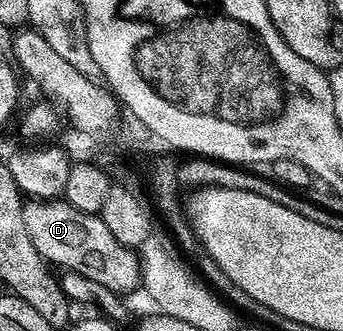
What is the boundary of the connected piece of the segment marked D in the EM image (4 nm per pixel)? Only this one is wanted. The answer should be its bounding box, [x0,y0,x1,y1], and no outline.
[23,199,141,295]

